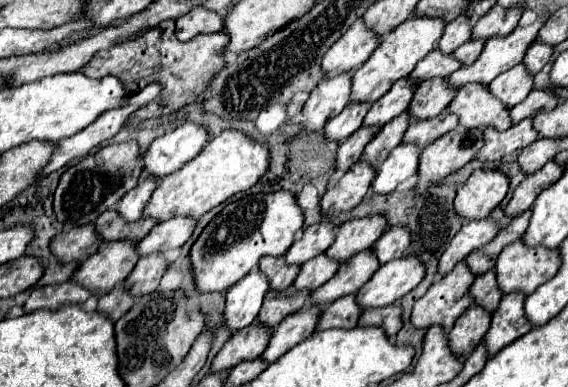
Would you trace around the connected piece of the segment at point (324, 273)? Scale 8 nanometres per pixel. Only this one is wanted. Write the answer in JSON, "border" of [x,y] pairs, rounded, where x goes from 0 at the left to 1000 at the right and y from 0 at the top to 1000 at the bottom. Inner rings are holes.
{"border":[[[562,656],[551,672],[537,677],[530,687],[526,713],[519,718],[516,739],[519,744],[544,744],[544,749],[558,749],[562,739],[569,739],[579,718],[586,718],[586,708],[597,698],[597,677],[579,667],[576,656]]]}

